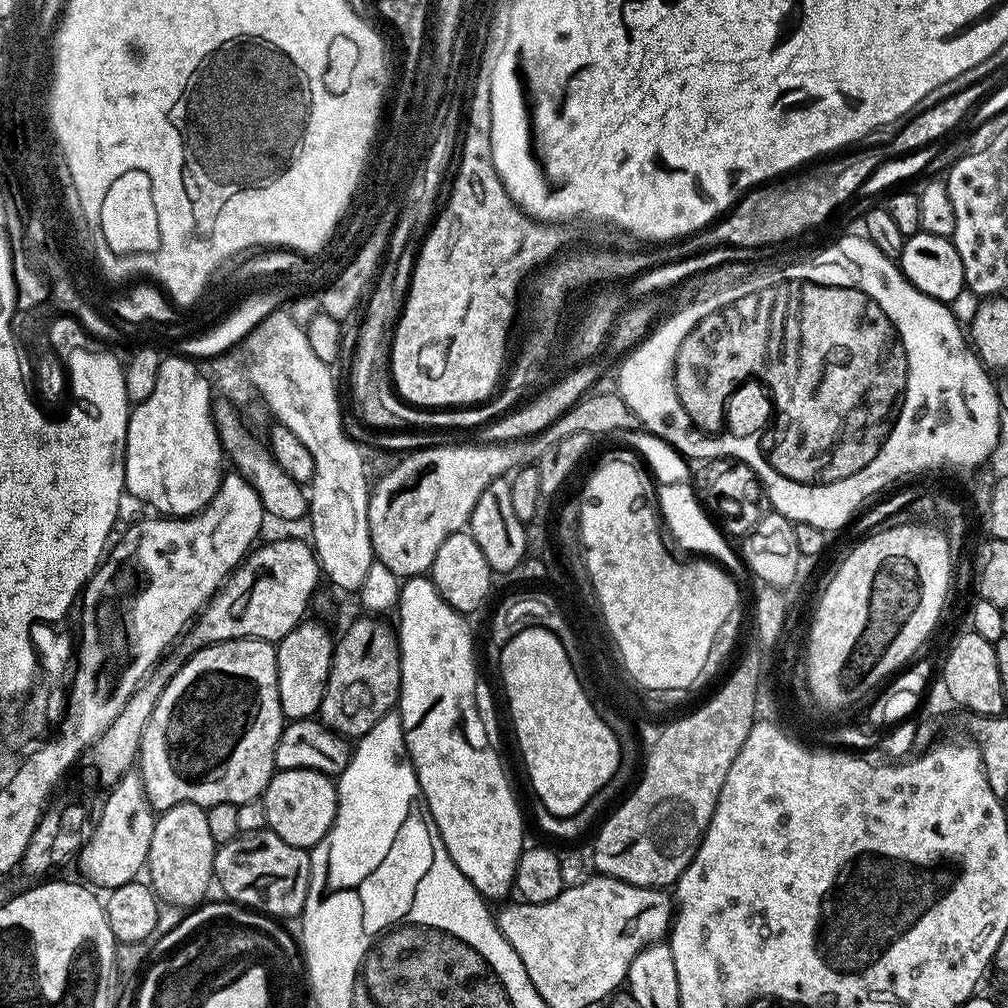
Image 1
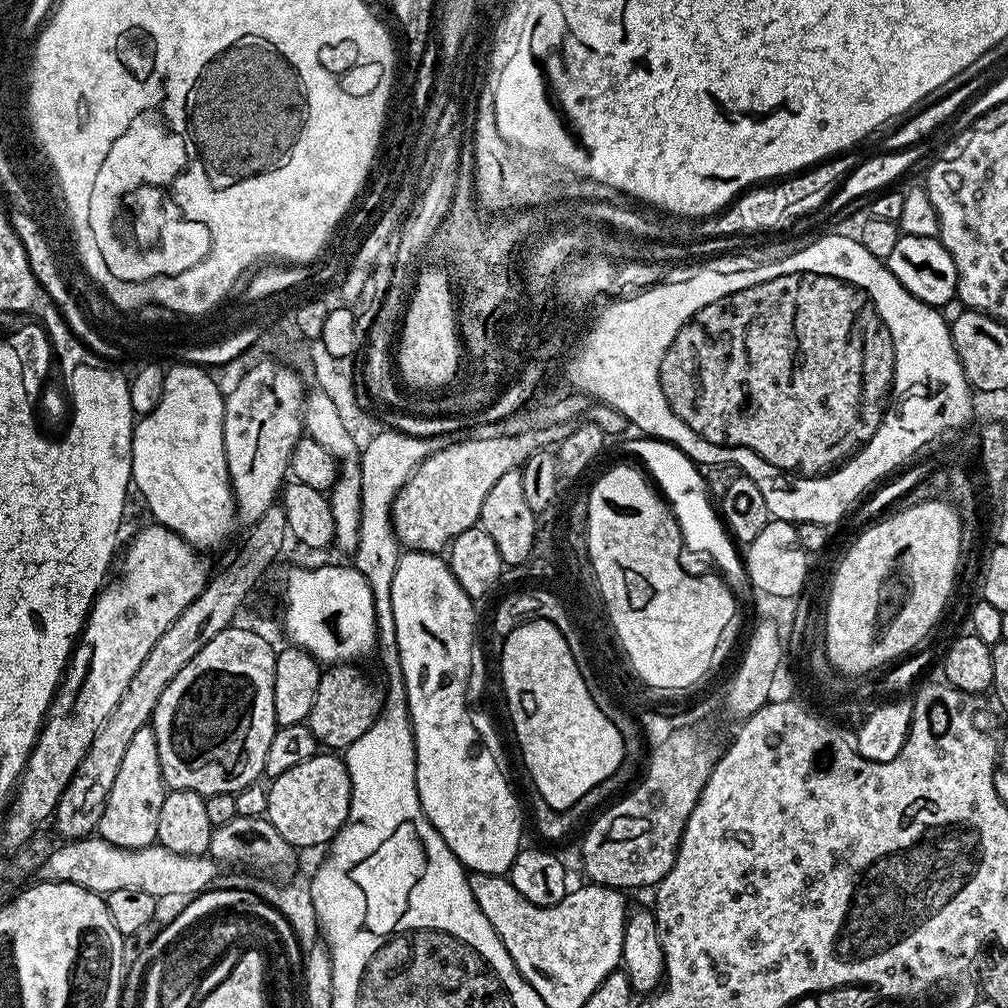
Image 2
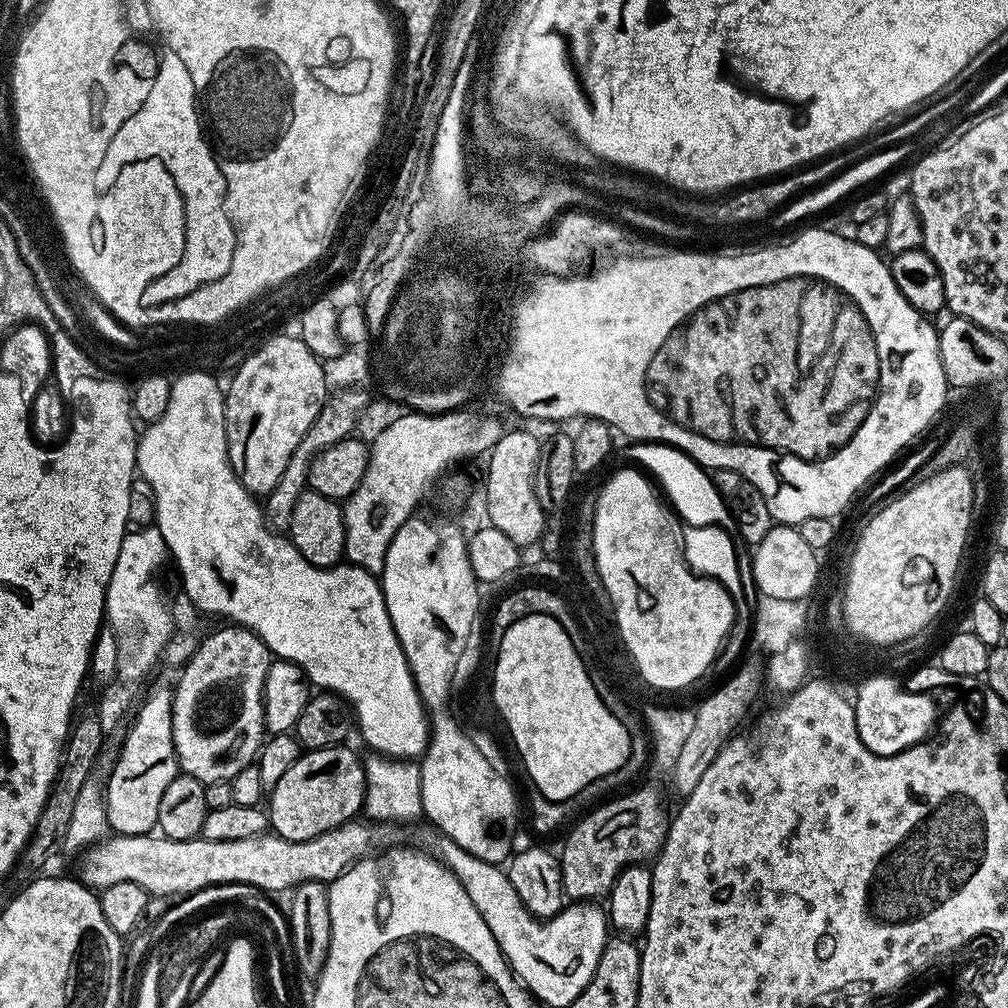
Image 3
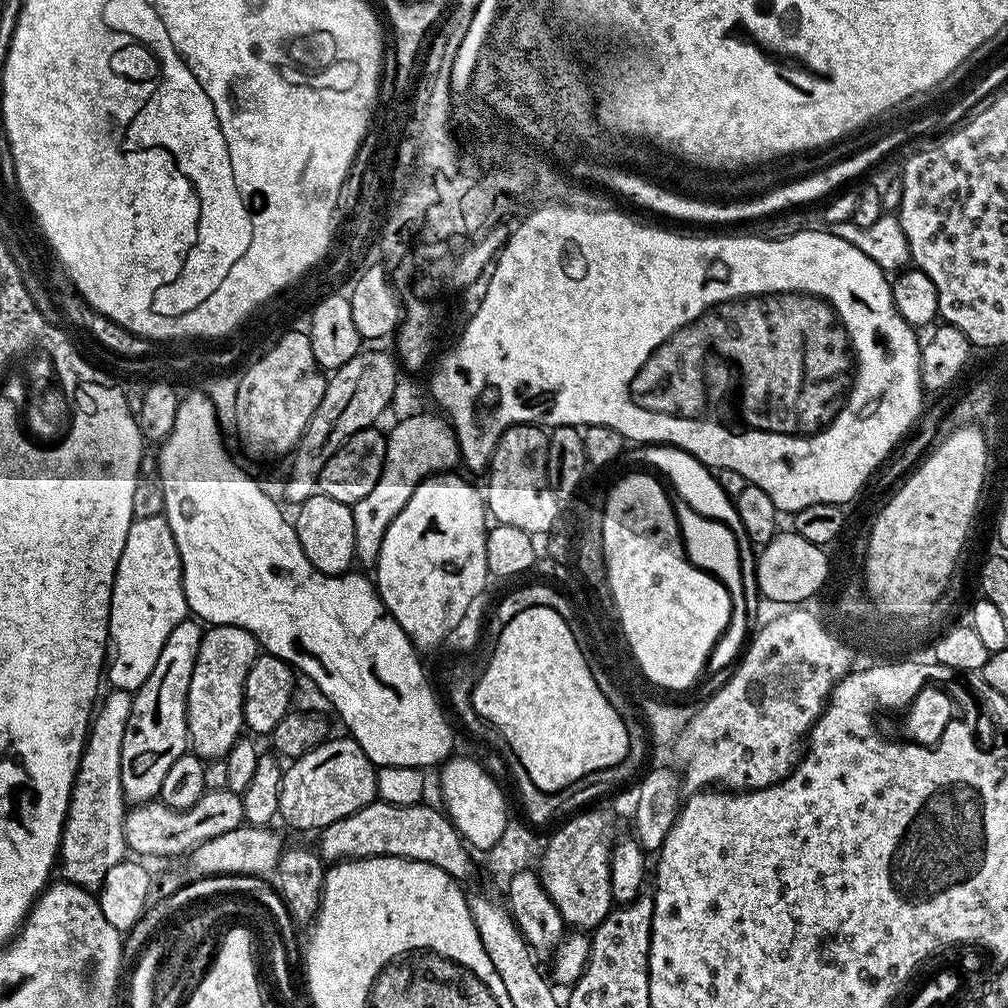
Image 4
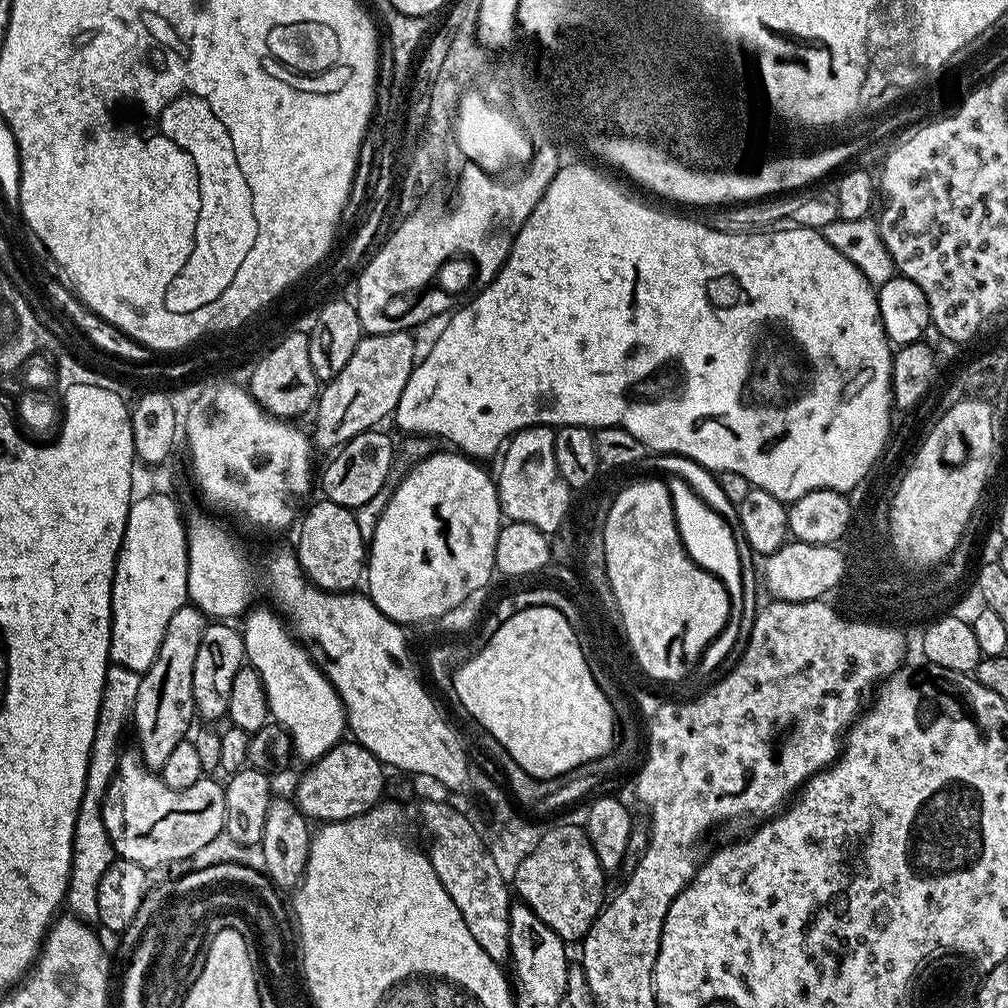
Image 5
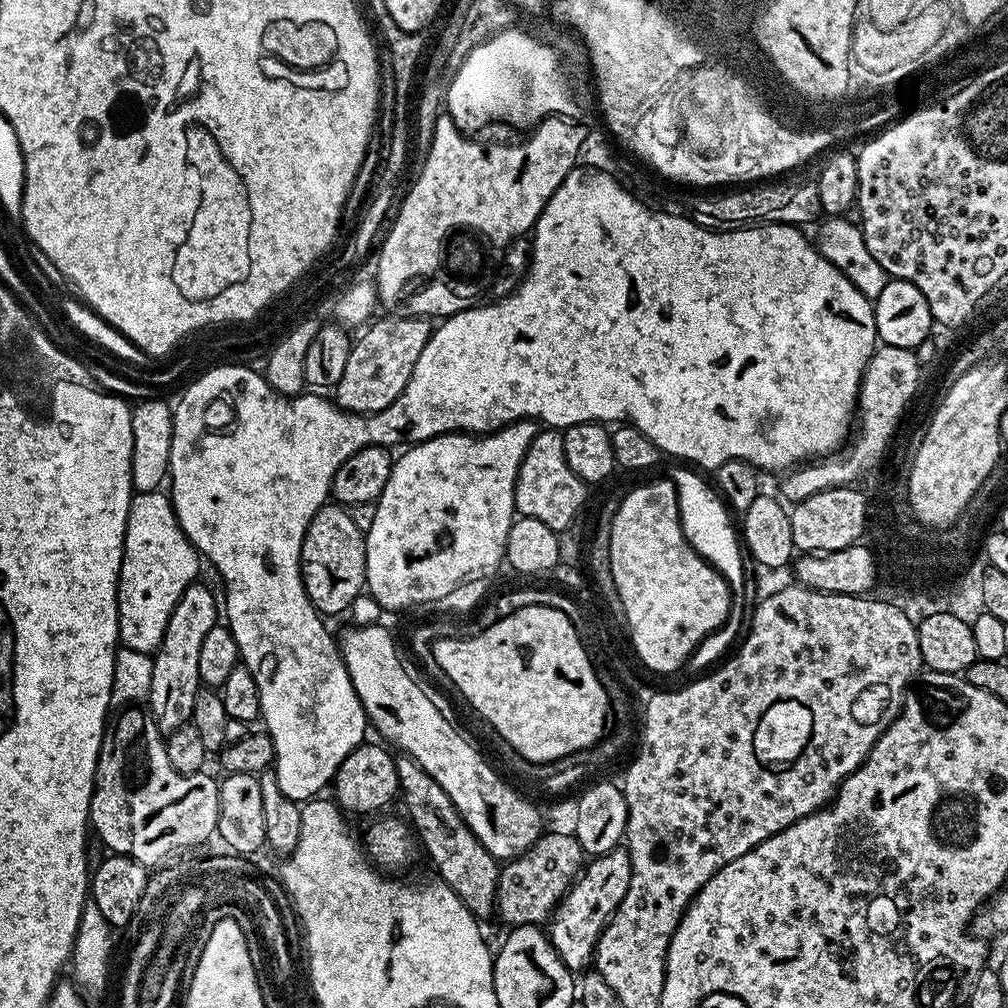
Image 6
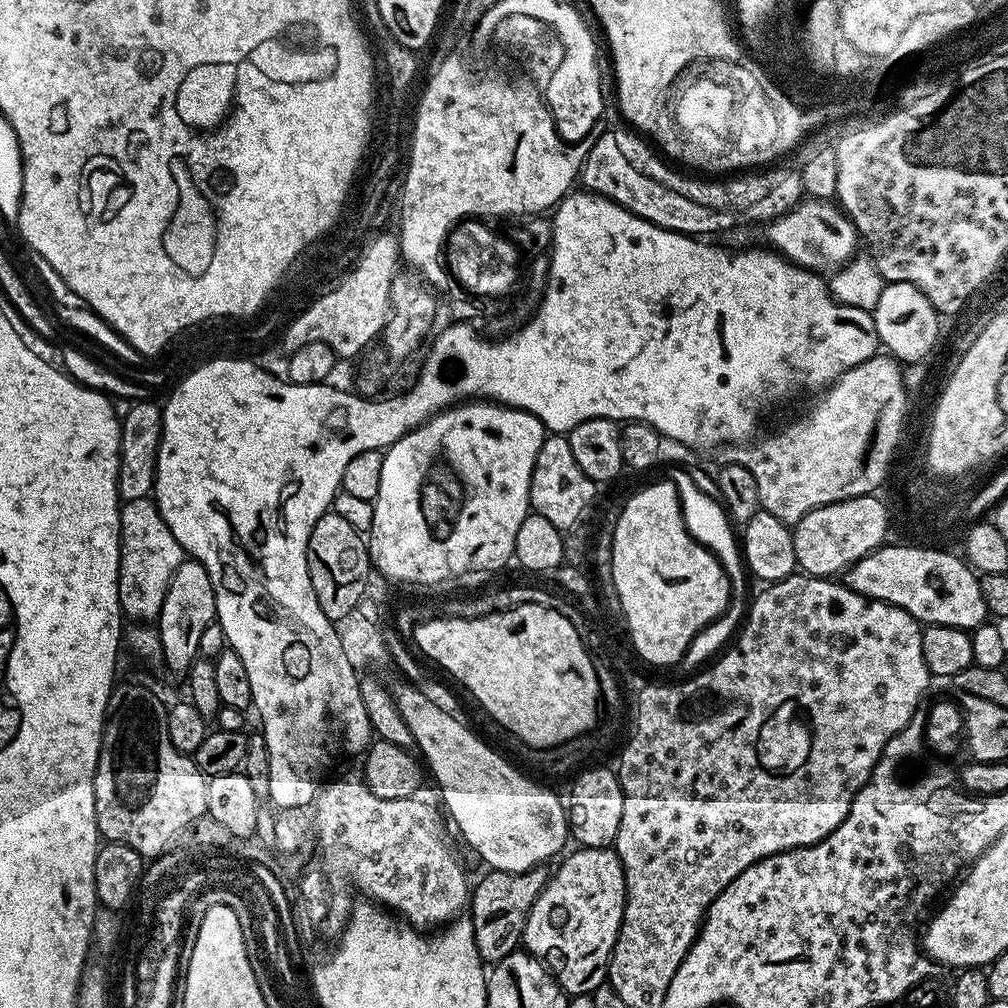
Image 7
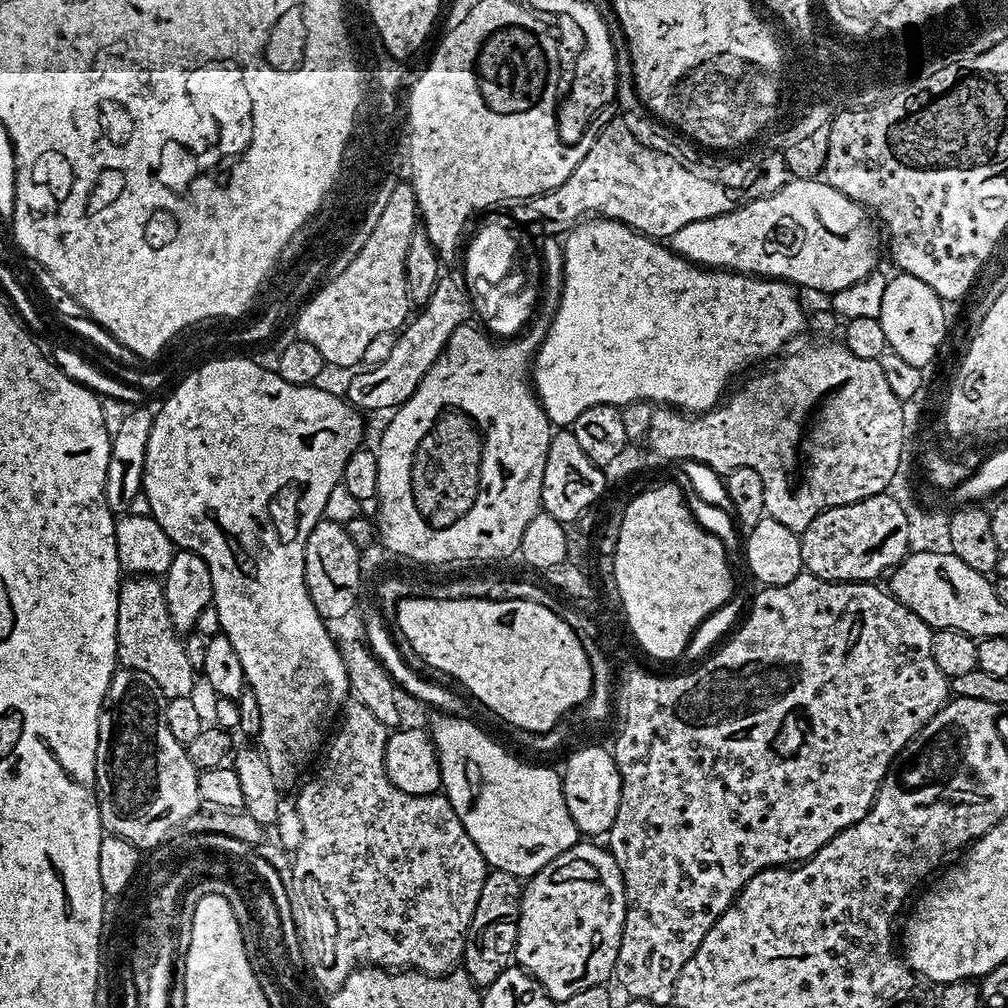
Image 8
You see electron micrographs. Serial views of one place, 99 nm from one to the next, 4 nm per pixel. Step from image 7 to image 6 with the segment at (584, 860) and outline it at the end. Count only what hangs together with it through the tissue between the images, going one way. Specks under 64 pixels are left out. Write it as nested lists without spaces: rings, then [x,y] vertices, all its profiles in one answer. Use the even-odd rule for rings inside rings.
[[[627,847],[615,848],[606,854],[589,859],[580,875],[572,881],[568,893],[556,905],[556,910],[547,925],[546,935],[569,972],[583,973],[593,963],[598,938],[608,925],[608,919],[615,914],[616,907],[622,902],[630,886],[631,877],[632,863]]]

